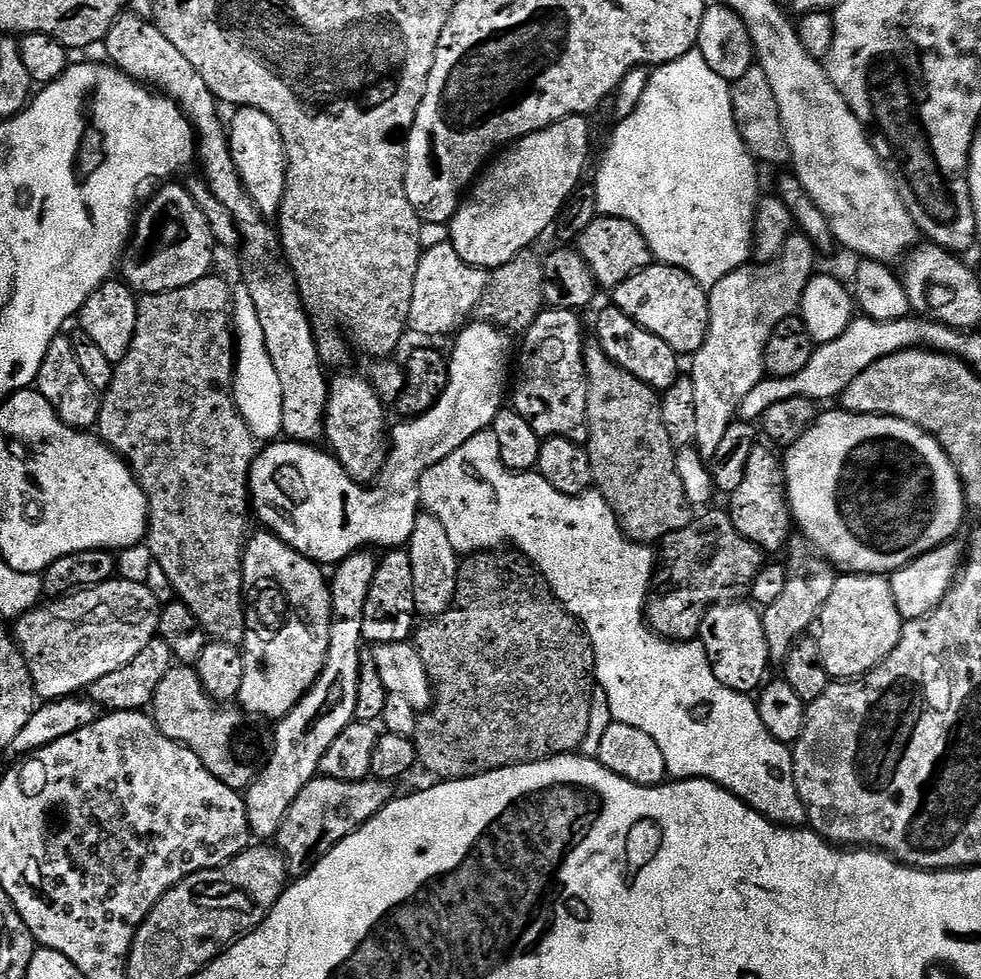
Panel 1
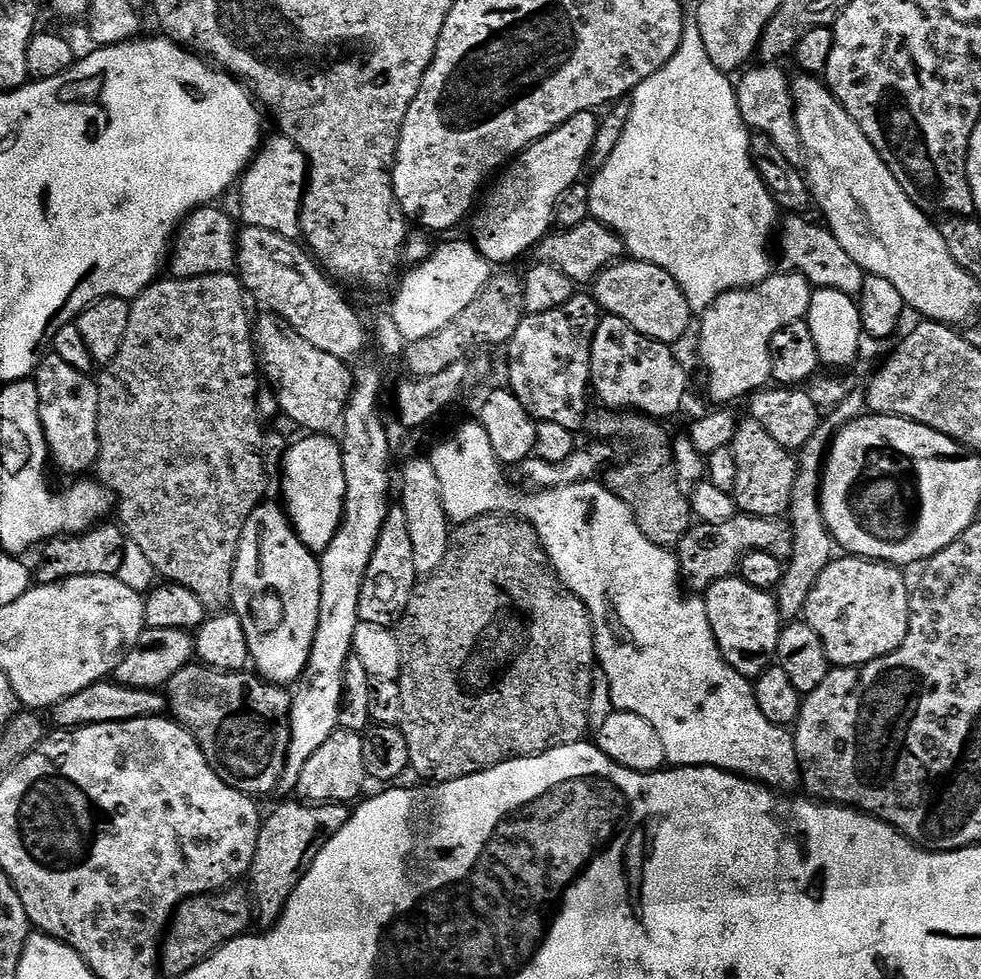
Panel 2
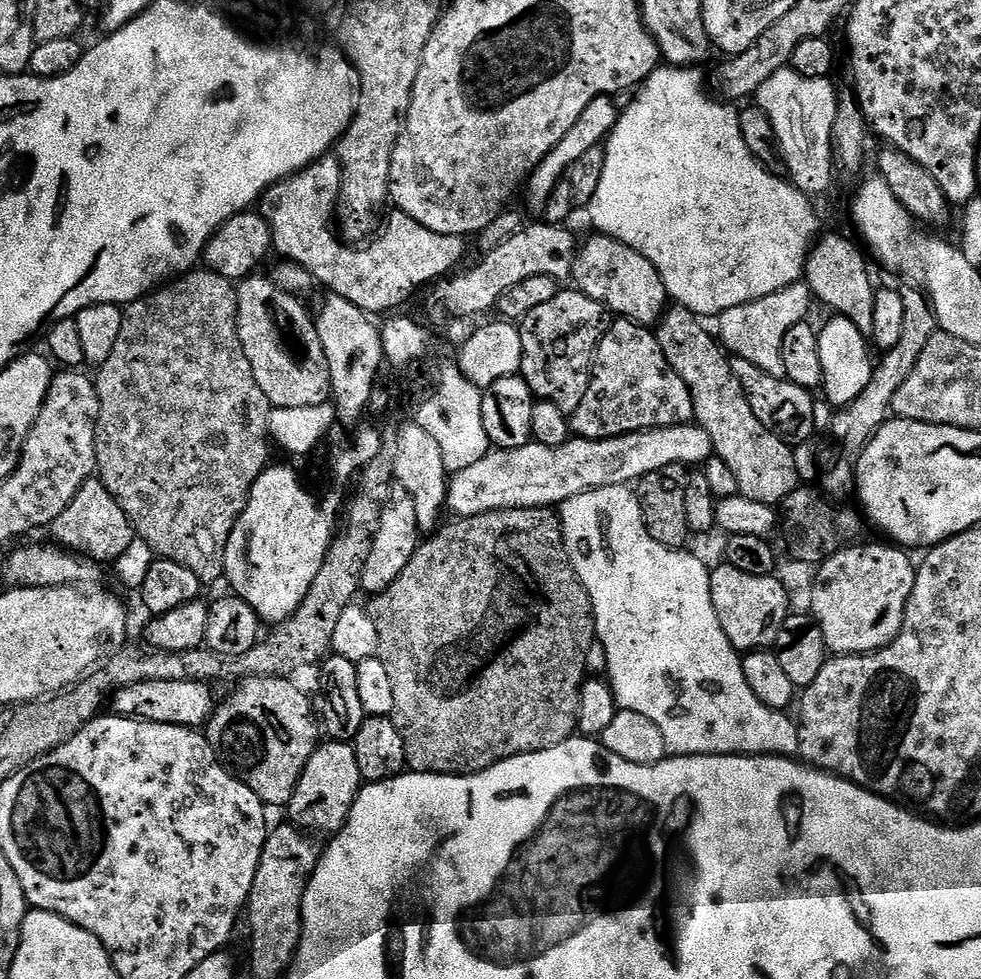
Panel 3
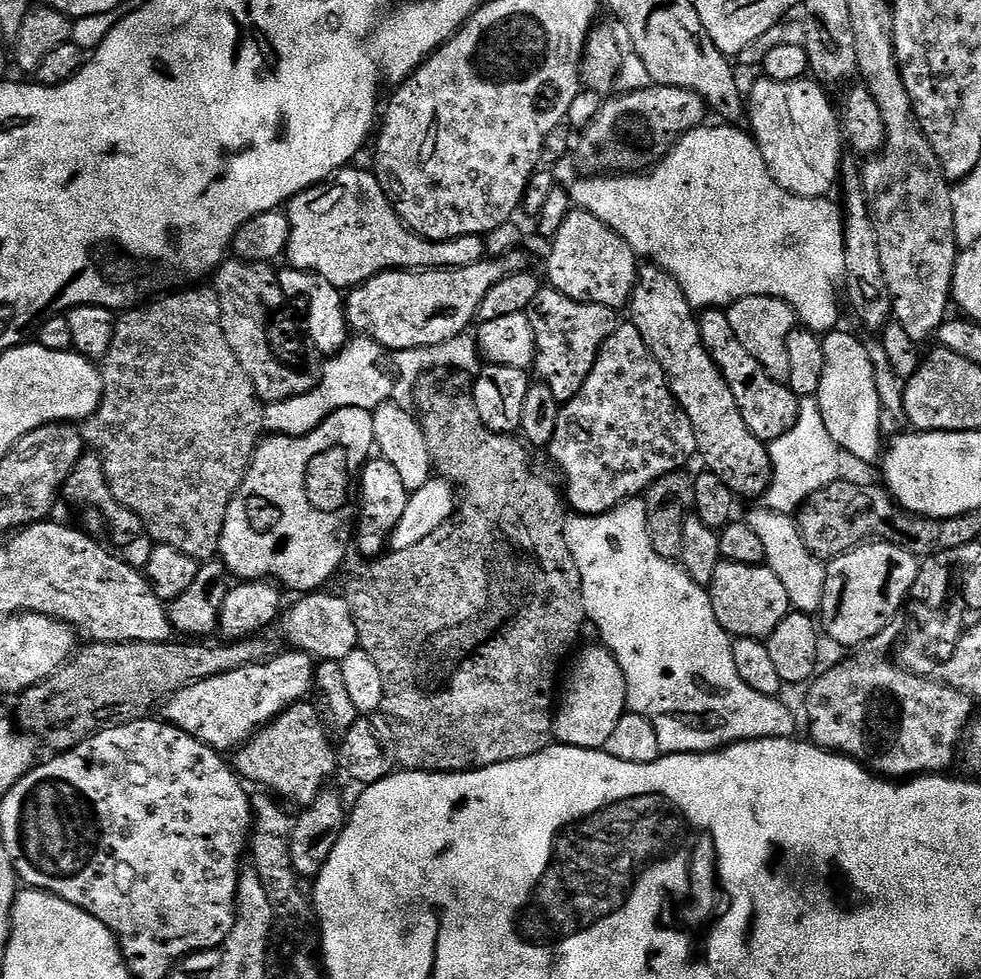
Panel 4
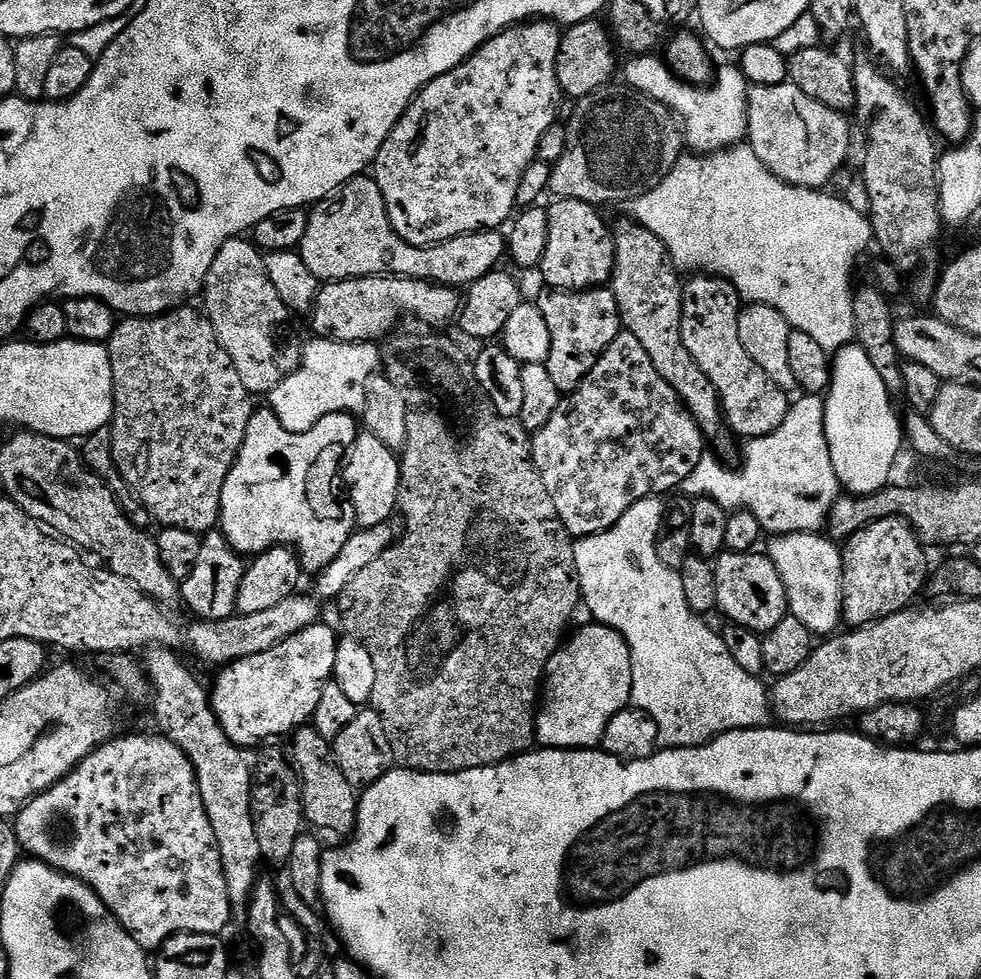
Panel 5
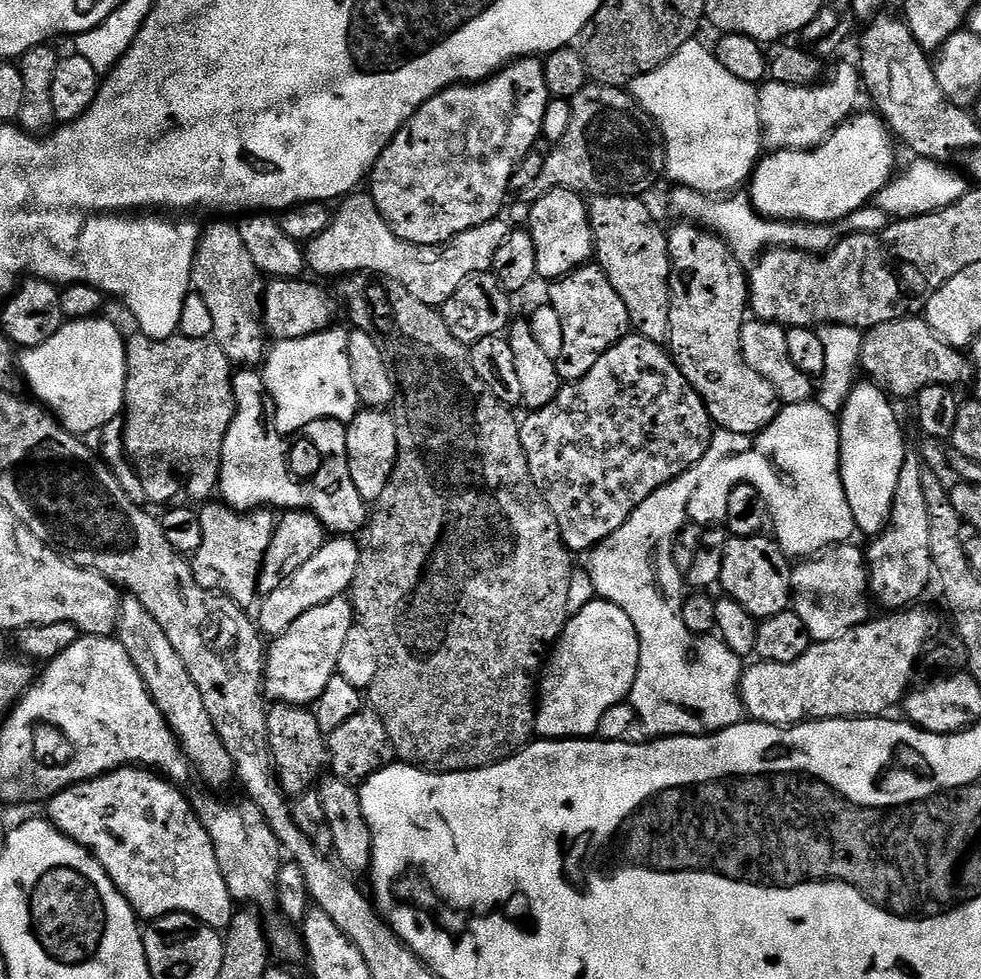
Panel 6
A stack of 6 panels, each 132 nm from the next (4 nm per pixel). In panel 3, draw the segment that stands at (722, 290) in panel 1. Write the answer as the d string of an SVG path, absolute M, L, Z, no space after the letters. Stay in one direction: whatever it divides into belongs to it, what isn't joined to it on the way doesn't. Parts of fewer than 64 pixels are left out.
M803 282L791 284L774 294L766 294L766 298L758 298L723 312L718 317L718 339L735 359L754 362L758 370L766 370L766 374L771 376L783 377L782 338L786 338L790 326L798 326L809 319L808 307L811 304L814 304L814 297L808 285Z

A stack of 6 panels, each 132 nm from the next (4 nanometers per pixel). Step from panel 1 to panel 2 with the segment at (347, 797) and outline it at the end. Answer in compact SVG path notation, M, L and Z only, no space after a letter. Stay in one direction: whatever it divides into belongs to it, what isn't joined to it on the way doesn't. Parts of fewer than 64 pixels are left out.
M296 798L285 800L288 800L285 804L278 805L269 816L267 813L263 817L250 873L250 895L254 901L254 912L258 924L261 924L259 927L264 930L271 929L272 925L280 921L284 907L310 870L314 858L318 858L324 849L324 843L334 838L342 826L346 826L350 815L348 804L313 804Z

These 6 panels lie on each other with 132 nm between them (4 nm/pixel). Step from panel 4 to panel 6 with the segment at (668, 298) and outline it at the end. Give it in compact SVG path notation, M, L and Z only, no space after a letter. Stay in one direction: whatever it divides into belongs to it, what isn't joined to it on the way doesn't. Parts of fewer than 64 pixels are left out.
M593 196L587 201L588 217L595 263L618 290L618 298L626 302L635 335L663 345L668 339L668 279L672 263L665 229L660 229L644 202L635 196Z

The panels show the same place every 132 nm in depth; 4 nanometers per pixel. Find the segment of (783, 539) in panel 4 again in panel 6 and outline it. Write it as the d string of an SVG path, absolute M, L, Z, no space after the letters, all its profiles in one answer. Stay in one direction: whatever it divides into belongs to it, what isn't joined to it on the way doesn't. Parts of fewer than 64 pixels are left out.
M852 542L837 544L819 556L797 563L792 569L791 607L798 618L802 618L806 630L810 630L813 641L830 642L869 619L868 565L865 553L854 545Z

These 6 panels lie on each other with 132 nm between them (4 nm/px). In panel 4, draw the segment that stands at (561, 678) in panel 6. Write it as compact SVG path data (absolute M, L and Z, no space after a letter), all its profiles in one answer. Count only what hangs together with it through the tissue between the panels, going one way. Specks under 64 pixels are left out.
M581 648L580 653L575 653L576 661L572 664L572 673L569 674L568 681L565 684L563 681L562 691L554 708L552 731L559 743L569 744L571 748L600 750L628 708L626 678L622 674L622 666L618 666L609 648Z

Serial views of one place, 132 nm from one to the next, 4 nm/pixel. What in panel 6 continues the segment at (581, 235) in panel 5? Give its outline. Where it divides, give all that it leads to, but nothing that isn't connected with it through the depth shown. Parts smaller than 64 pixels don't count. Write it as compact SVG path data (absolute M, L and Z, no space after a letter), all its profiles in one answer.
M555 188L542 198L531 201L529 208L532 209L528 212L526 230L534 238L536 275L541 281L559 280L593 259L592 227L588 206L581 193Z

